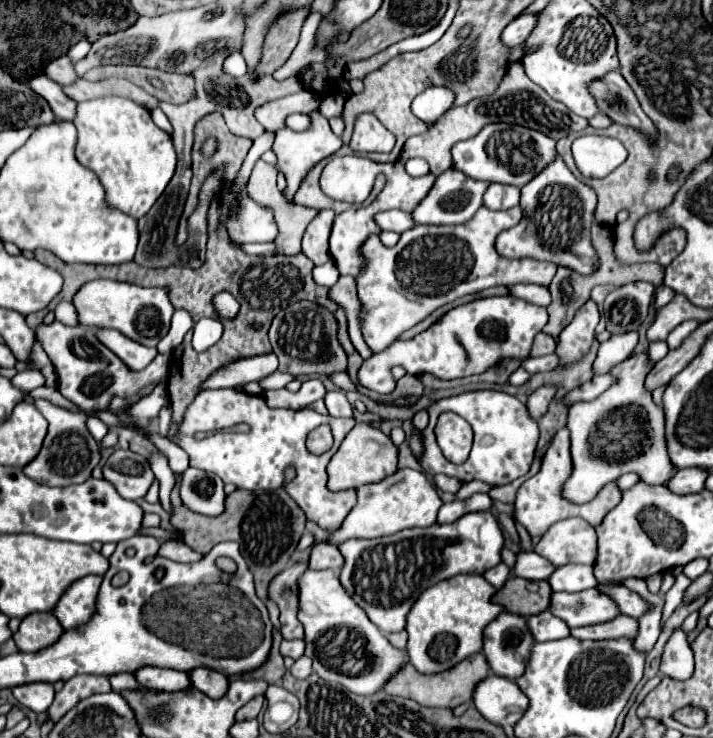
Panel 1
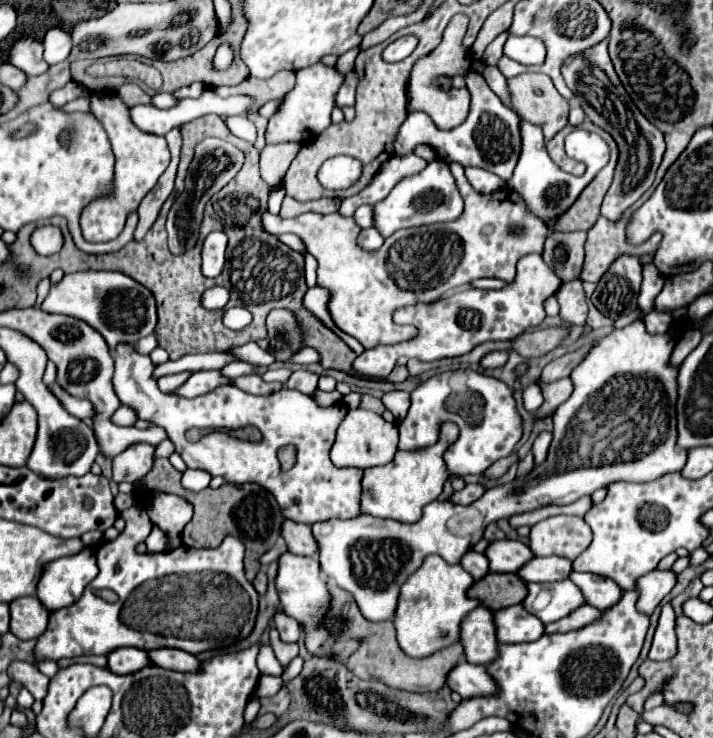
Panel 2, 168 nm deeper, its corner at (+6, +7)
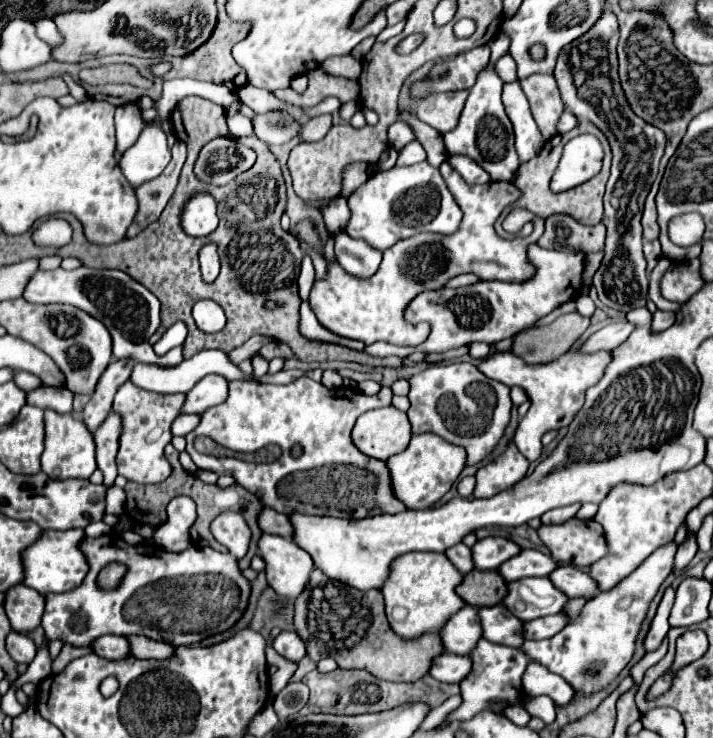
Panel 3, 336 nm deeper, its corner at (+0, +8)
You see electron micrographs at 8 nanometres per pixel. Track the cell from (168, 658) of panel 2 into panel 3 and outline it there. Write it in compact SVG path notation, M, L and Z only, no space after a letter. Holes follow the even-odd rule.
M127 636L127 640L131 642L131 656L135 658L169 658L173 656L173 646L171 644L163 644L157 640L147 640L145 636Z

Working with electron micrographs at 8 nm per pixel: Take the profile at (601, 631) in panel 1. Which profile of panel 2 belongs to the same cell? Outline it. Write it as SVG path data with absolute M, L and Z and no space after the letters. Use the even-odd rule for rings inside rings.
M583 605L581 609L575 609L571 615L563 617L561 621L555 621L555 623L549 623L545 627L545 633L567 633L567 631L575 631L575 629L581 629L581 627L587 627L595 621L599 621L603 617L603 611L591 607L591 605Z

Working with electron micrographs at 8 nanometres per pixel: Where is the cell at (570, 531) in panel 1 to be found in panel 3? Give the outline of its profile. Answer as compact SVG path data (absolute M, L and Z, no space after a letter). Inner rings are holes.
M571 518L563 524L555 524L555 526L541 526L539 530L539 538L541 542L551 550L551 556L561 562L561 564L571 564L577 568L587 568L591 566L595 560L601 560L607 554L607 542L605 542L605 534L603 534L603 526L595 520L577 520Z

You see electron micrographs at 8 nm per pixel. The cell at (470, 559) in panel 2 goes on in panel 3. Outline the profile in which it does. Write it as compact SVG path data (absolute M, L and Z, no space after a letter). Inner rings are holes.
M455 544L455 546L451 546L445 556L447 556L447 558L451 560L451 564L455 564L455 568L461 570L463 574L473 570L471 550L469 550L469 546L465 546L465 544Z

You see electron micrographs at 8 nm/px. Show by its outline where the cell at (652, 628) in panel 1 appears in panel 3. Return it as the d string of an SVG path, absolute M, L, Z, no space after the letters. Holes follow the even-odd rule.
M689 532L687 538L685 538L685 542L679 546L679 550L675 554L675 566L673 566L673 570L683 570L691 562L691 558L695 556L695 552L697 552L697 534Z

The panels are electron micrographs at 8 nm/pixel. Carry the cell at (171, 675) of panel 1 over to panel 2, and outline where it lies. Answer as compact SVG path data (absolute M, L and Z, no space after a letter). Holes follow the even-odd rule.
M125 647L125 649L115 649L113 653L109 653L109 669L117 675L129 675L129 673L137 673L149 665L153 665L149 661L149 653L141 651L141 649L133 649L133 647Z

